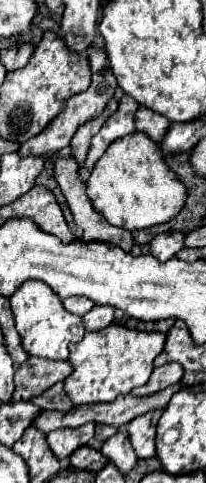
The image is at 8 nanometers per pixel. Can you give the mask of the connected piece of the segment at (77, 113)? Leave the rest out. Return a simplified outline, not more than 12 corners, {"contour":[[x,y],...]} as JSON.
{"contour":[[89,46],[93,82],[67,100],[43,132],[21,144],[21,156],[69,146],[87,120],[103,112],[117,80],[105,50]]}

